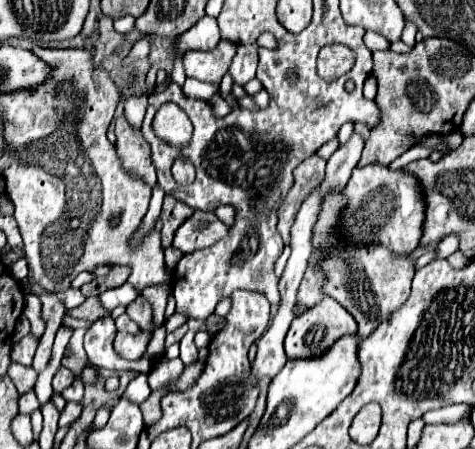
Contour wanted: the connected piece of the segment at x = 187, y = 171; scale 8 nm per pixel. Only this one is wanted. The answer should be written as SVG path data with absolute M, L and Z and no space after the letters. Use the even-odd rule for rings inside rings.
M178 158L171 169L172 176L178 184L191 184L195 179L195 172L190 162L184 158Z

